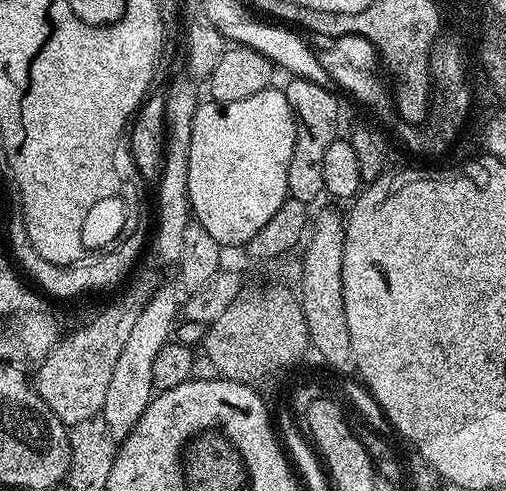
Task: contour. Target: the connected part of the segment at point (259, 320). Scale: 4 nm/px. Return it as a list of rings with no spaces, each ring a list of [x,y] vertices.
[[[279,284],[244,291],[232,302],[231,312],[225,312],[227,316],[221,314],[221,318],[206,325],[202,351],[209,358],[219,356],[217,370],[224,380],[244,382],[247,378],[260,376],[267,369],[285,365],[303,350],[304,328],[298,305],[298,295]]]

